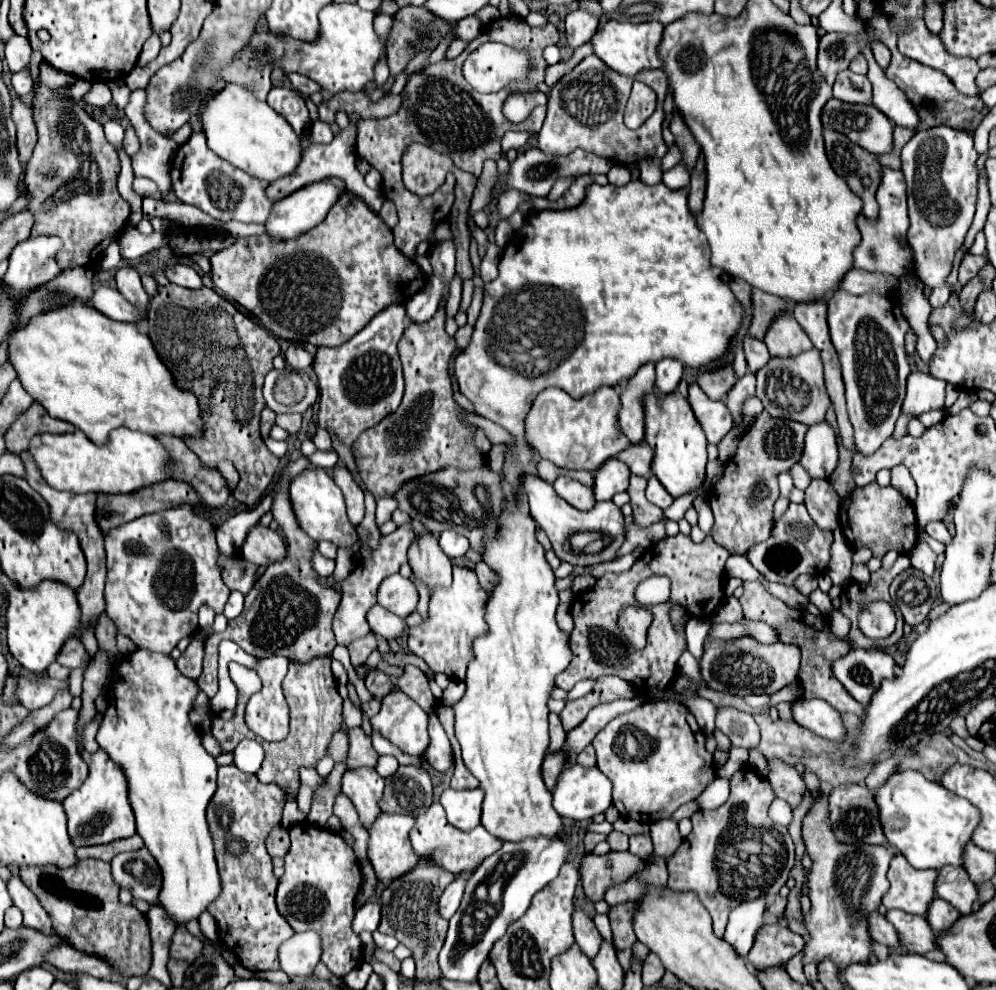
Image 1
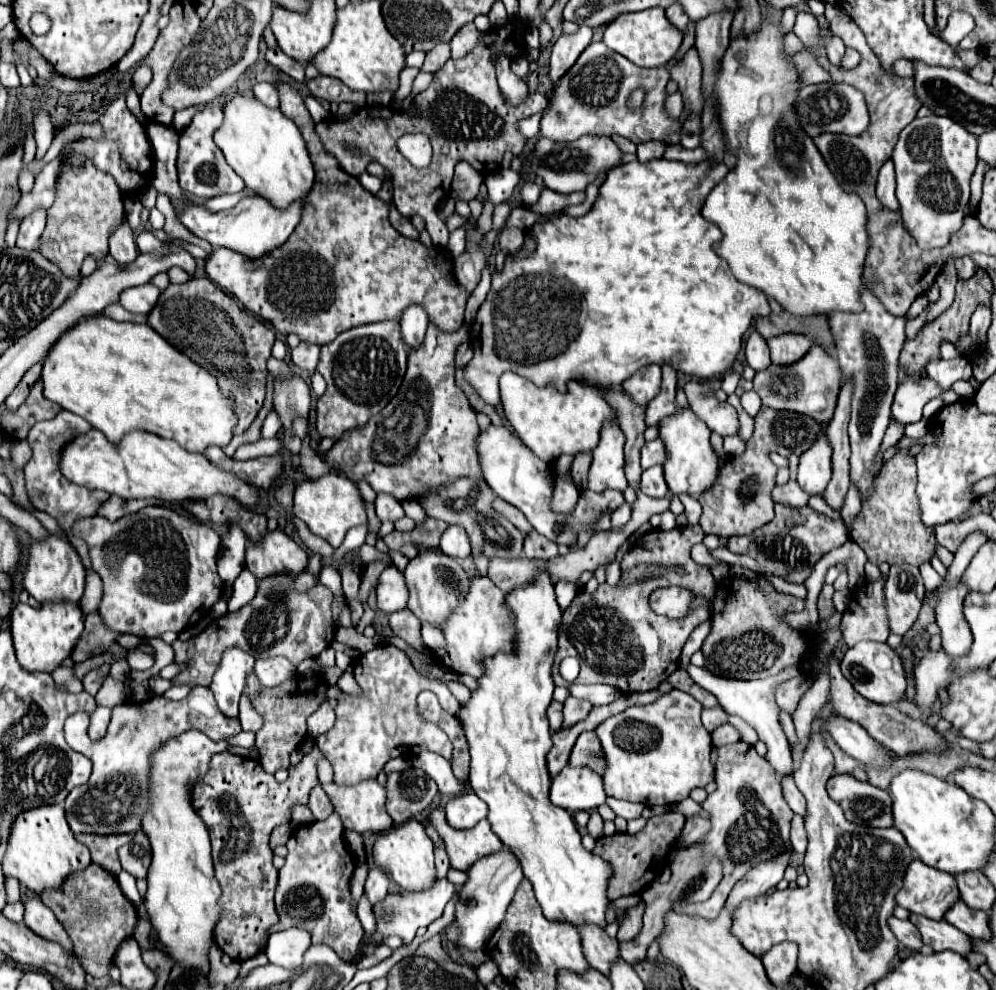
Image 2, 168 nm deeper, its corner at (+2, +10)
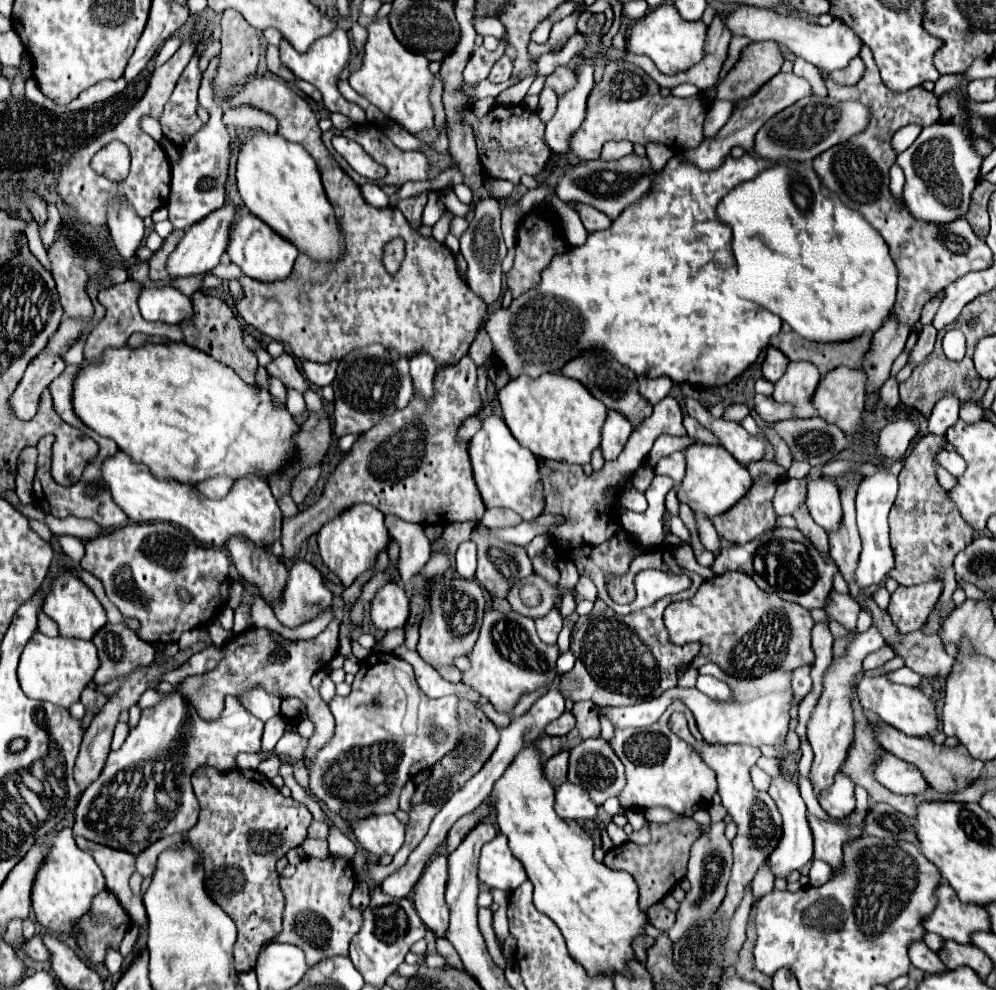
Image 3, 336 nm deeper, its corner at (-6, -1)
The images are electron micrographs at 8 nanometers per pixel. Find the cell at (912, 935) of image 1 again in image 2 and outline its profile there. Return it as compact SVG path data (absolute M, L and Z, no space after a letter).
M910 913L910 921L922 935L924 945L932 947L934 951L956 951L960 955L970 953L970 937L952 927L946 921L934 921L916 913Z

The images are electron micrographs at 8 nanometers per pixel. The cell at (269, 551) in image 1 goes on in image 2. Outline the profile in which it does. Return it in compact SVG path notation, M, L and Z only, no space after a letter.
M274 529L262 535L262 541L250 541L246 547L246 567L258 577L276 573L302 573L308 563L306 551L284 531Z

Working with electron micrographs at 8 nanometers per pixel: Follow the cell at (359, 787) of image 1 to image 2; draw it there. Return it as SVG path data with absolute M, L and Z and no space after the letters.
M366 779L358 785L330 783L324 791L348 831L386 831L392 825L384 807L386 789L376 779Z

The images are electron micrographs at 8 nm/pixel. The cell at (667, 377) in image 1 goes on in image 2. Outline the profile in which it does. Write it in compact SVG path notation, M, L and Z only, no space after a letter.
M664 365L660 393L646 405L646 423L648 425L658 425L664 417L668 417L676 411L674 395L676 395L676 369L672 365Z

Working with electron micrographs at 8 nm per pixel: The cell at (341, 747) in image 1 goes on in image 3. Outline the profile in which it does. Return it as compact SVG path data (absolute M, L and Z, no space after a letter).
M202 766L192 776L192 788L200 802L200 818L198 824L188 832L192 848L202 856L204 866L204 886L208 896L216 900L216 904L230 914L238 928L238 940L234 944L234 962L238 972L248 972L256 964L256 956L266 942L272 942L282 932L282 910L284 910L284 896L278 886L278 872L276 862L286 856L288 850L300 846L306 840L306 830L312 822L312 814L304 804L292 797L284 797L272 782L256 772L256 770L232 770L232 772L218 772L210 766Z

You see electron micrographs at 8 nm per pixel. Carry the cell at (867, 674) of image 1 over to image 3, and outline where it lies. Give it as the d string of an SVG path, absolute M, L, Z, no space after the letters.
M880 674L876 678L862 676L858 680L858 700L864 710L874 712L884 724L894 726L896 730L900 730L908 736L926 738L926 736L932 736L938 728L938 716L936 716L936 708L934 708L932 700L926 694L922 694L920 688L894 684L884 674Z

